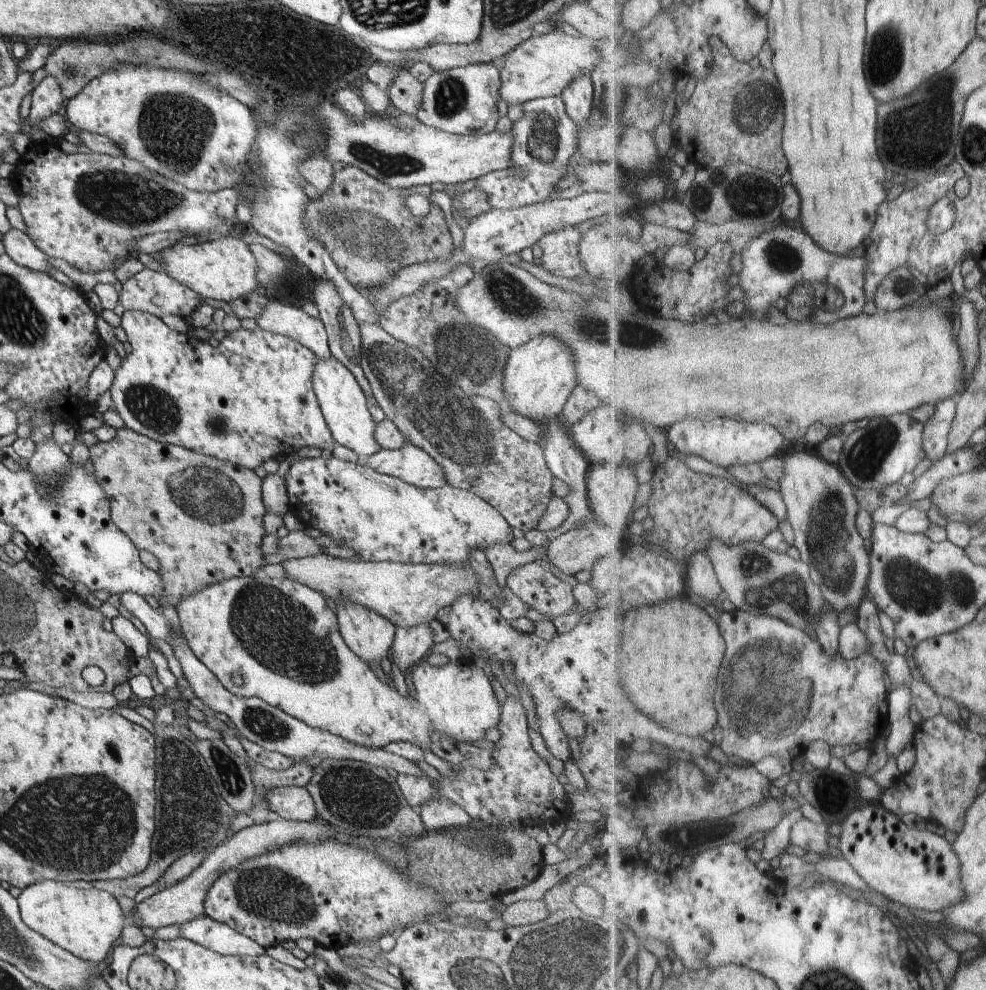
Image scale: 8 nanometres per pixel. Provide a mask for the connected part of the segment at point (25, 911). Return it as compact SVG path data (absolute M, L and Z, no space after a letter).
M42 880L26 886L17 898L22 922L84 962L103 965L127 919L118 900L108 891L80 889L62 881Z

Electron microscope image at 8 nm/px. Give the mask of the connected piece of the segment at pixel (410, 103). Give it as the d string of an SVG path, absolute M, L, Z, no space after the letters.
M407 67L397 69L397 74L389 88L389 97L394 106L414 118L423 101L424 82L413 77Z

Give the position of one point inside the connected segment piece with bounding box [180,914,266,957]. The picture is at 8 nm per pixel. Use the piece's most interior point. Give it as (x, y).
(219, 937)

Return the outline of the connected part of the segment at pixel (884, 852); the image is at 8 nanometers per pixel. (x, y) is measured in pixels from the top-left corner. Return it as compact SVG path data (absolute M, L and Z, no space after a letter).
M884 805L856 810L843 824L840 848L871 886L890 898L918 910L945 911L966 902L964 862L946 836L910 828L904 818Z

